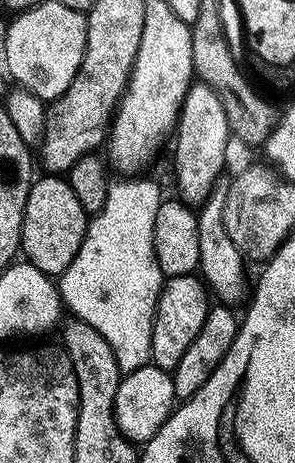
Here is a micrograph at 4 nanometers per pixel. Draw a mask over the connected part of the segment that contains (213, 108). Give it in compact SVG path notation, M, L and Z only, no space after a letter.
M200 81L194 82L185 94L181 111L177 114L176 135L177 144L173 147L173 171L177 174L176 194L190 205L200 205L214 194L216 187L213 186L225 167L225 154L229 151L231 140L227 113L215 89Z

